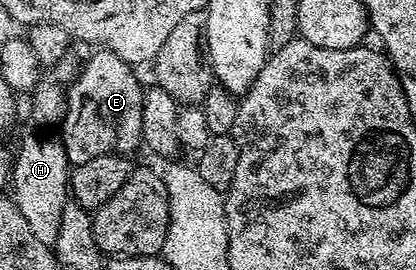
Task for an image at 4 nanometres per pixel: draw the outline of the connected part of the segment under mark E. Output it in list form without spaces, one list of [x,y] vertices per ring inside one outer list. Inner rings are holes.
[[[103,49],[92,53],[88,64],[80,71],[80,76],[73,81],[72,87],[66,91],[66,106],[62,120],[64,135],[62,142],[68,155],[69,164],[75,165],[94,161],[94,157],[103,155],[128,155],[142,143],[142,105],[144,104],[145,88],[140,87],[140,79],[135,75],[133,64],[122,61],[114,53]]]

